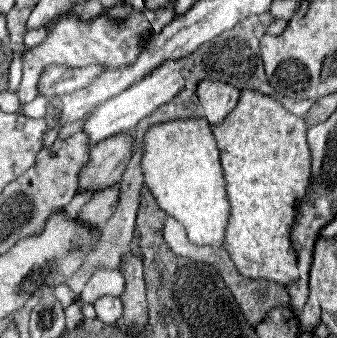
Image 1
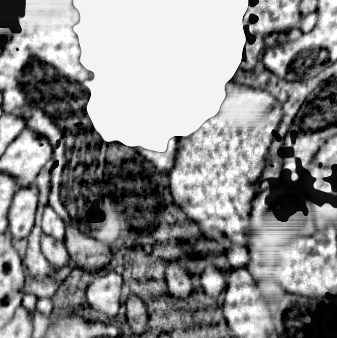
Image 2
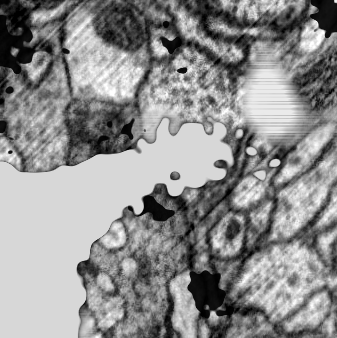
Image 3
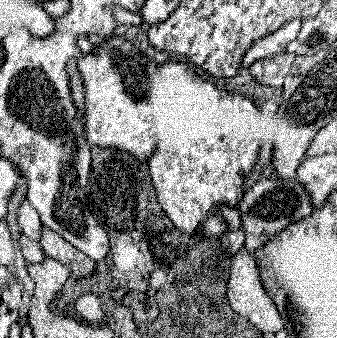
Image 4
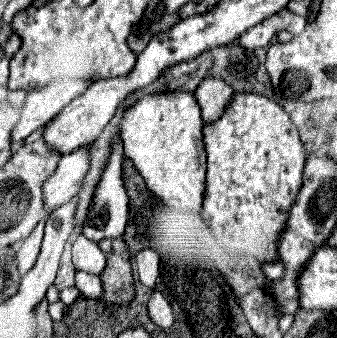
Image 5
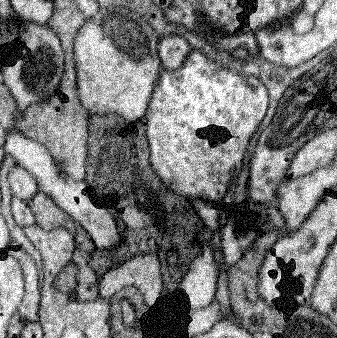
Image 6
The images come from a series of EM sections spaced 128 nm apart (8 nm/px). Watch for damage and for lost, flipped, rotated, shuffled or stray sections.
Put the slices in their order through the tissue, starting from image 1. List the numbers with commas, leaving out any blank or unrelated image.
1, 5, 2, 4, 6, 3

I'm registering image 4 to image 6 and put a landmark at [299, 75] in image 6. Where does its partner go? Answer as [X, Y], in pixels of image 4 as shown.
[307, 58]

